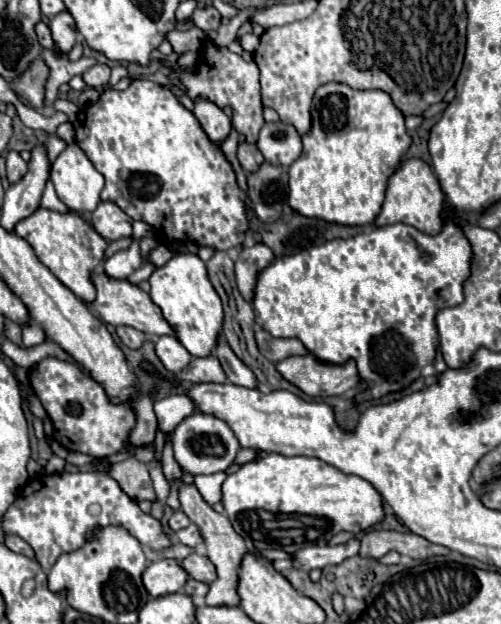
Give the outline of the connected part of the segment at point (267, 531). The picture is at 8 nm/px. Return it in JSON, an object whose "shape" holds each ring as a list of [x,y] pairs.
{"shape":[[[268,453],[264,459],[250,461],[242,465],[236,473],[228,475],[222,485],[222,503],[226,517],[240,533],[248,545],[256,549],[284,549],[294,553],[304,545],[328,543],[336,533],[348,531],[352,535],[364,533],[370,527],[384,521],[384,499],[376,487],[356,475],[340,473],[332,465],[314,457],[284,457],[278,453]]]}

